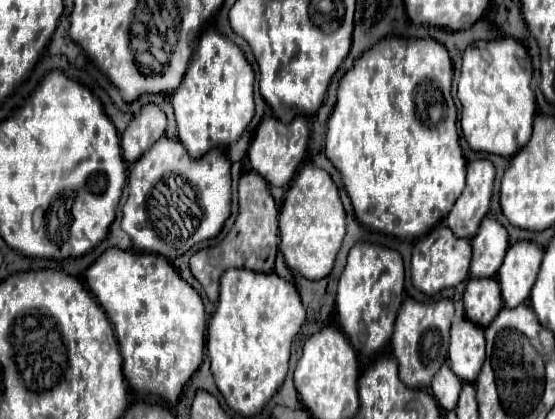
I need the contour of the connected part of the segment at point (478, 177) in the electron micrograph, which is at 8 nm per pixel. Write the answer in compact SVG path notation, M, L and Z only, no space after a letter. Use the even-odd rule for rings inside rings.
M477 158L467 164L467 186L445 218L445 224L459 238L473 238L477 234L479 222L489 210L493 180L495 166L491 164L491 160Z

